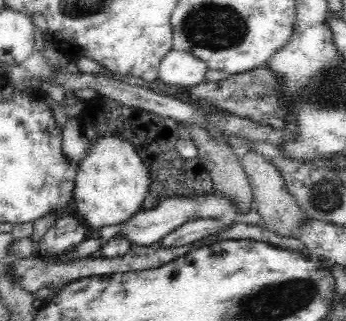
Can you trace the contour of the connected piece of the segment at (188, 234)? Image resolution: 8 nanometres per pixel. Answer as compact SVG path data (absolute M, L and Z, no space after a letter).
M212 218L189 220L173 232L167 233L158 243L164 248L178 248L192 244L197 239L203 239L206 235L219 231L221 227L224 227L223 223Z

